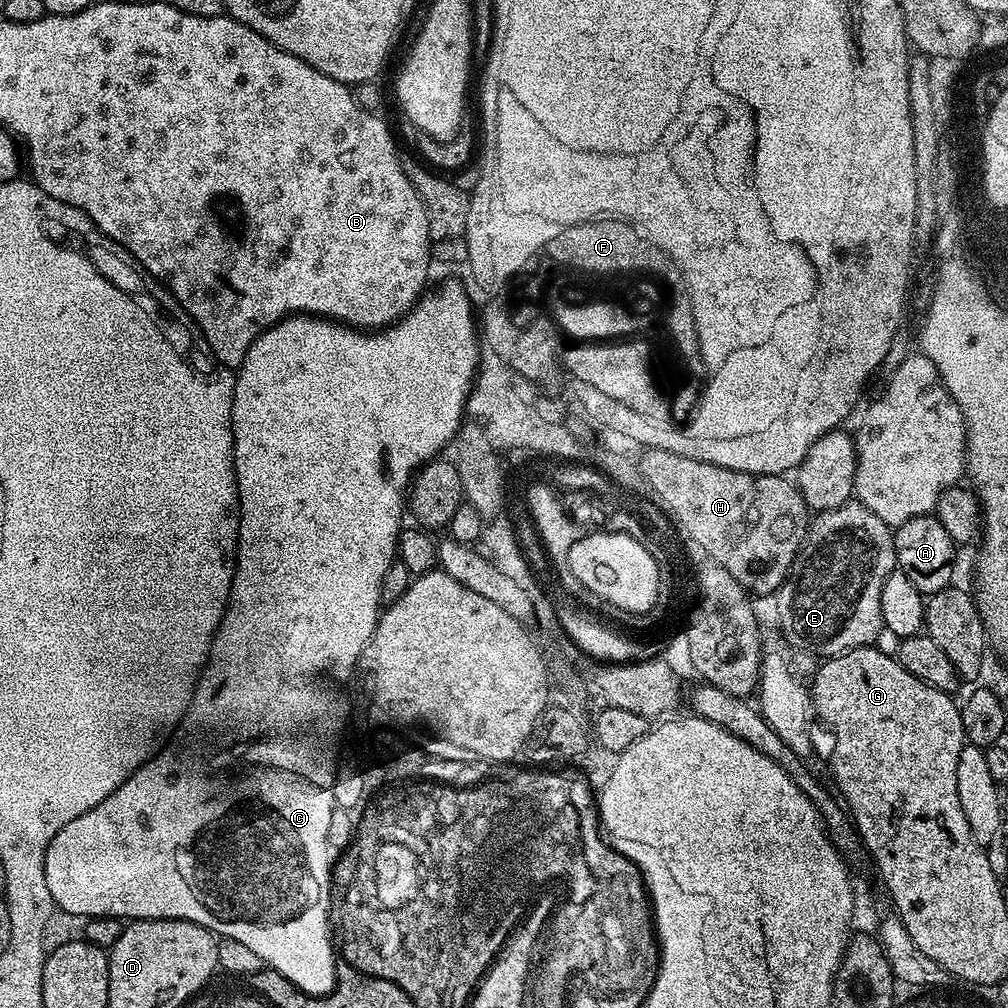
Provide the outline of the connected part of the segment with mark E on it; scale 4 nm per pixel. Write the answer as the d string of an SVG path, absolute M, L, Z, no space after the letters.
M849 502L838 506L834 510L817 512L811 517L808 533L804 535L804 545L796 555L796 560L792 563L792 569L787 580L781 586L780 591L775 593L776 600L776 620L780 623L780 632L796 648L801 648L801 653L809 657L831 658L840 656L843 652L849 652L855 648L866 648L877 643L880 632L885 631L884 619L882 618L882 586L886 583L886 578L896 568L896 541L893 529L878 514L873 512L859 502Z

